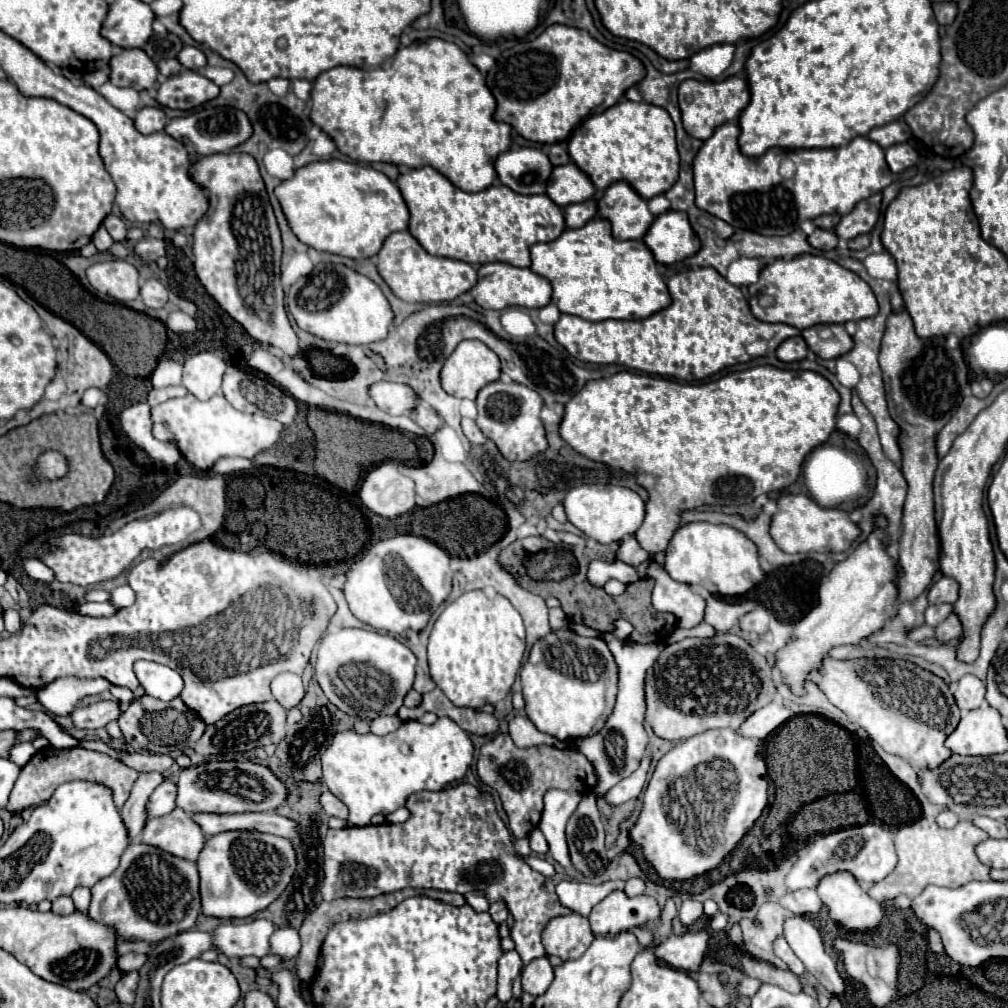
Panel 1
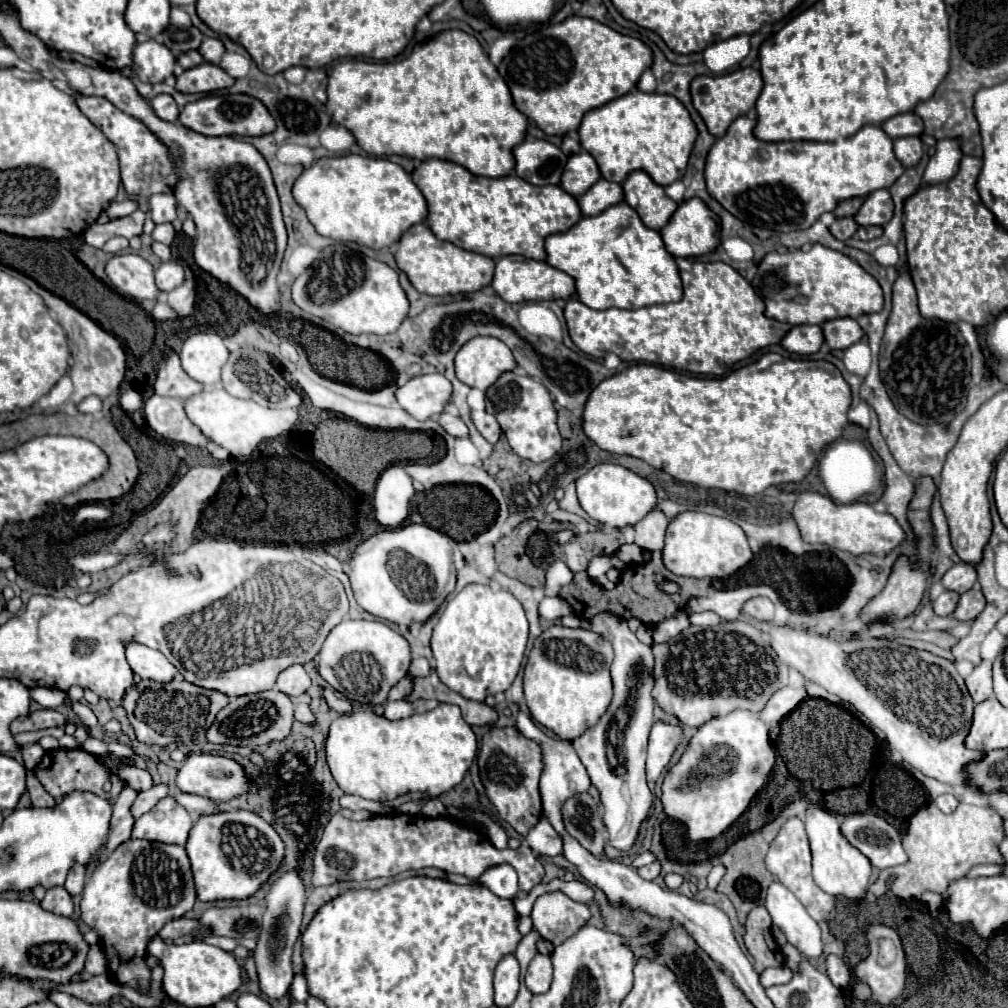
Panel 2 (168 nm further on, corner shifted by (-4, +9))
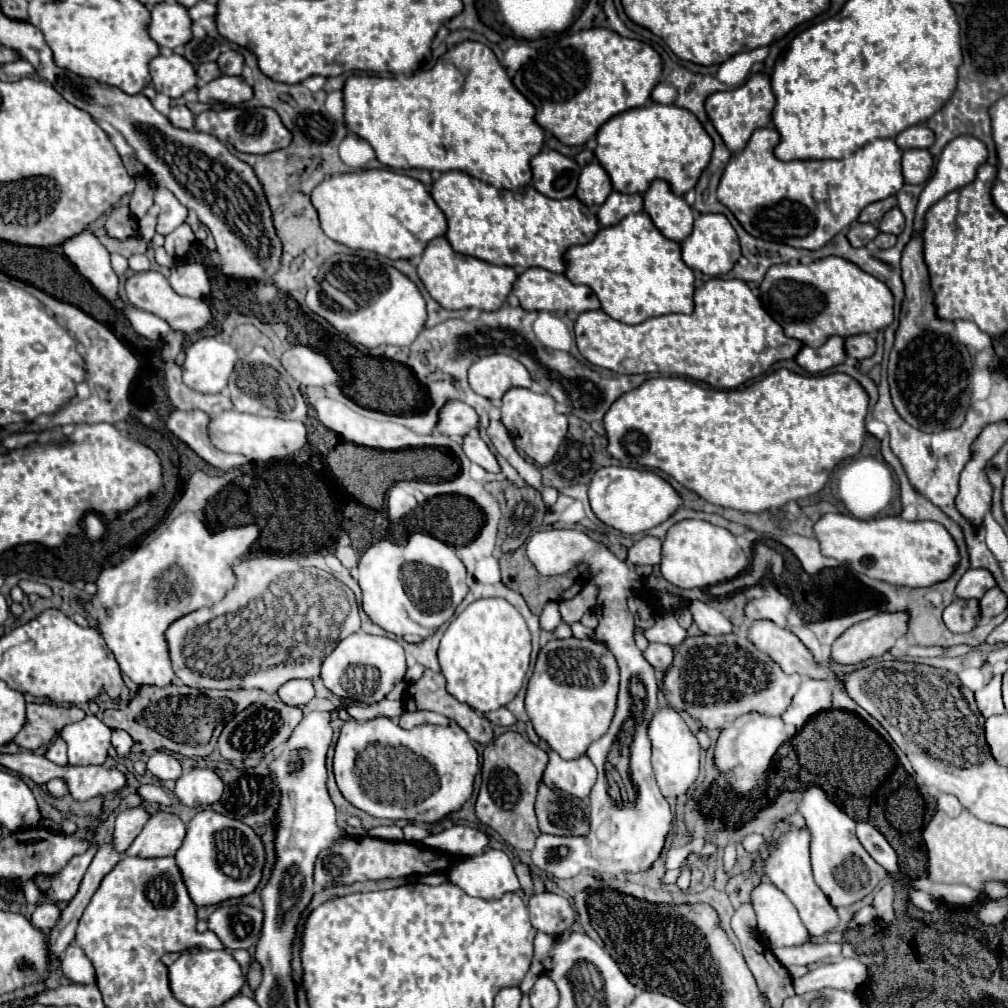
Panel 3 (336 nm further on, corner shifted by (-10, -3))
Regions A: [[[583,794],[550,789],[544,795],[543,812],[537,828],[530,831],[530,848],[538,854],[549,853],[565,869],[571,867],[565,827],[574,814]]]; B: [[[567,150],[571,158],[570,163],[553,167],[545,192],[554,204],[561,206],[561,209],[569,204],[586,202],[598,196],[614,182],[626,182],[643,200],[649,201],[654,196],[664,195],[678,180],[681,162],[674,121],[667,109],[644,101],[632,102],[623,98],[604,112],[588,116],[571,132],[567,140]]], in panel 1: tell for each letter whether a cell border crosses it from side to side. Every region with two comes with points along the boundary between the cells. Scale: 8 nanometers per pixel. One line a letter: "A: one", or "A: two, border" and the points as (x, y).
A: two, border (537, 826), (546, 840), (549, 852)
B: two, border (571, 160), (585, 173), (598, 193)

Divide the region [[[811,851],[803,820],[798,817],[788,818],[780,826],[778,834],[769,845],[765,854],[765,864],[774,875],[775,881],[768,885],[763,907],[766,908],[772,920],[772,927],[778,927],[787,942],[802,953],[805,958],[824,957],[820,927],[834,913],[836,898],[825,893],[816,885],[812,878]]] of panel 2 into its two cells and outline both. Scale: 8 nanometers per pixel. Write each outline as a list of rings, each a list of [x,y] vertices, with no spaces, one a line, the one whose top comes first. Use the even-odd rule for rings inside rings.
[[[798,817],[788,818],[780,826],[778,834],[776,834],[776,837],[774,837],[769,845],[769,851],[765,854],[765,864],[768,871],[774,875],[775,880],[792,891],[813,919],[822,924],[822,919],[826,922],[830,918],[830,915],[834,913],[836,898],[833,895],[825,893],[816,885],[816,882],[812,878],[811,859],[809,841],[803,820],[800,820]]]
[[[773,881],[766,890],[763,907],[770,914],[772,927],[778,927],[787,942],[797,947],[805,958],[815,960],[814,957],[820,957],[820,959],[824,957],[825,950],[822,951],[822,941],[820,941],[820,927],[822,925],[813,919],[792,891],[784,887],[779,881]]]

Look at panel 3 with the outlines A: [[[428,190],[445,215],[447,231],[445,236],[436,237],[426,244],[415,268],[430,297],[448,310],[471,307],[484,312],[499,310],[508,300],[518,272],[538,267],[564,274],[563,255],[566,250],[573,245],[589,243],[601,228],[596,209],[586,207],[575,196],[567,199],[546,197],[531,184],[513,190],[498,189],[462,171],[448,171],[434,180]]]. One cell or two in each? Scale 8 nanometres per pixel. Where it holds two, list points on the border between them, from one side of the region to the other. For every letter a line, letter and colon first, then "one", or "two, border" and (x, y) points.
A: two, border (445, 235), (446, 240), (457, 252), (475, 256), (491, 264), (512, 266), (518, 271)

